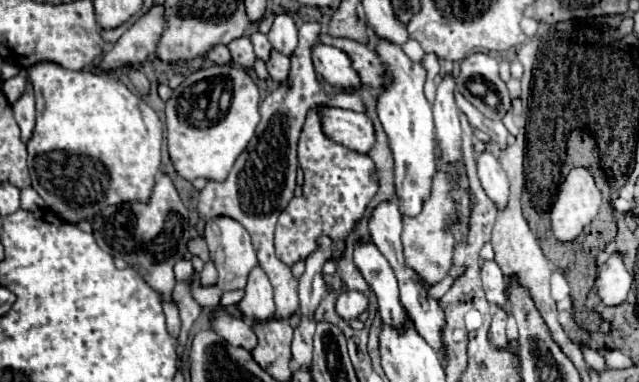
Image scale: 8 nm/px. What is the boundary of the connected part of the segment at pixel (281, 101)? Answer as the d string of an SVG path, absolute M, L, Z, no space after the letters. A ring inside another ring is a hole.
M303 23L299 27L299 45L291 55L291 69L289 79L281 83L273 93L265 97L259 107L261 123L257 125L255 139L249 141L247 149L237 157L229 177L225 181L207 181L205 189L201 191L197 211L199 223L197 231L203 235L205 219L215 215L227 215L237 219L251 235L253 247L257 251L257 259L261 269L267 273L273 291L275 291L275 315L279 319L287 319L297 311L299 297L297 297L297 279L291 275L291 267L281 263L275 257L273 249L273 231L277 217L289 205L295 191L295 173L297 173L297 141L301 127L305 123L305 113L311 105L328 105L355 112L365 112L366 107L362 100L354 93L342 91L335 96L328 96L317 81L317 73L311 63L311 47L317 43L321 33L319 23Z

